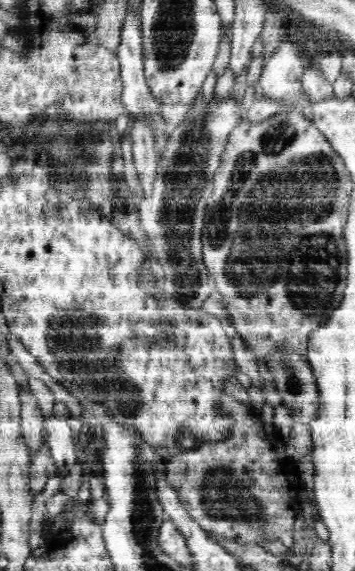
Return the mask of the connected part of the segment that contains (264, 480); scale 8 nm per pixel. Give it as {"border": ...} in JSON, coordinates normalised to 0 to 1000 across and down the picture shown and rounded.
{"border":[[[693,688],[670,702],[654,702],[648,695],[637,716],[659,723],[659,765],[625,771],[620,774],[625,779],[580,779],[580,774],[566,774],[569,779],[558,779],[552,786],[535,790],[527,786],[524,793],[482,800],[468,814],[473,848],[501,863],[513,888],[577,932],[696,958],[732,958],[724,951],[775,944],[820,958],[828,947],[828,909],[851,893],[856,849],[842,841],[839,825],[825,814],[828,806],[817,800],[820,785],[806,786],[811,778],[797,772],[783,751],[772,748],[772,713],[749,708],[738,709],[738,716],[721,716],[715,709],[721,702],[704,702]]]}

